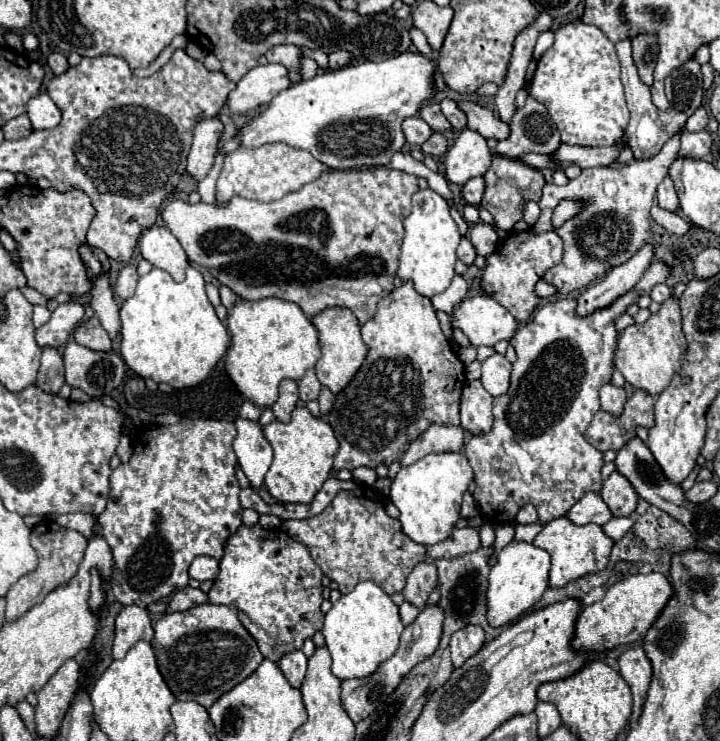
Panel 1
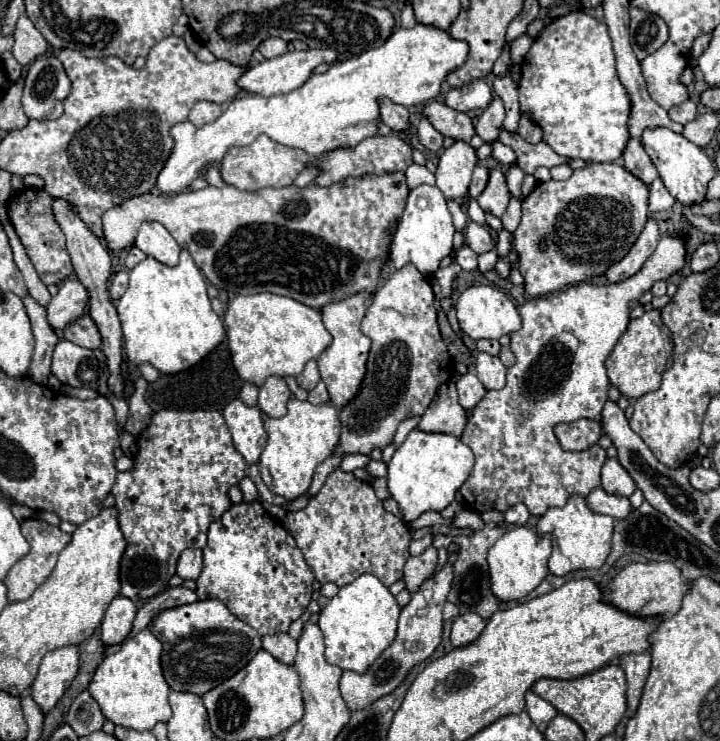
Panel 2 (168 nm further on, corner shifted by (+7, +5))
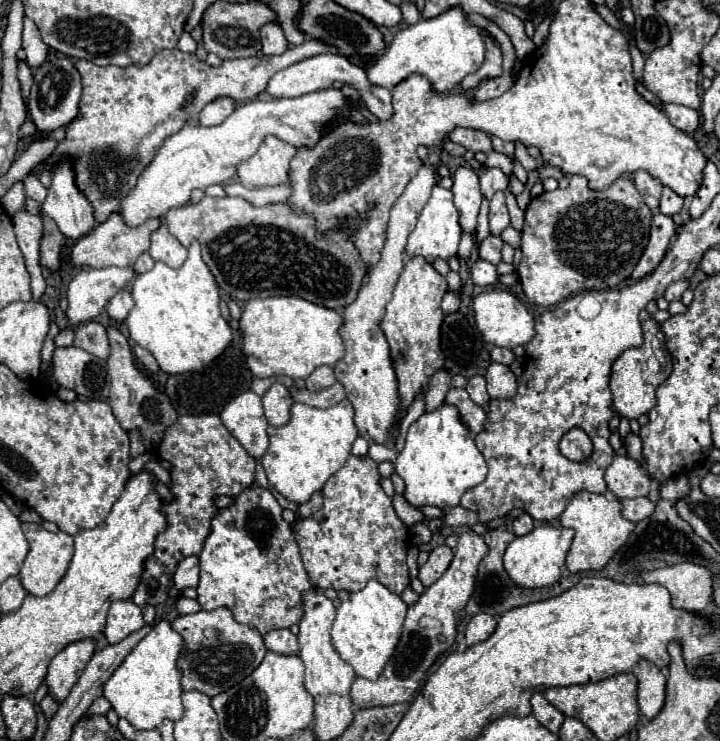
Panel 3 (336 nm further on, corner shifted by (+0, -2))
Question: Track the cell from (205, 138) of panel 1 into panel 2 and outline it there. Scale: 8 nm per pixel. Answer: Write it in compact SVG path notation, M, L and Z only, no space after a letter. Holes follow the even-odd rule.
M201 100L197 102L191 112L189 112L189 120L193 124L207 124L211 120L217 120L221 116L221 106L215 104L215 102L207 102L207 100Z

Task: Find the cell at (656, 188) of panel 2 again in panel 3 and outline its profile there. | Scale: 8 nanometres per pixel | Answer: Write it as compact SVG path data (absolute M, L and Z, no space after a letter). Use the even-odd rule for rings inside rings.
M664 187L662 197L660 197L658 211L660 211L660 213L664 213L664 215L670 215L670 217L672 217L672 215L680 213L682 205L684 205L682 197L680 197L680 195L676 195L676 193L674 193L670 187Z

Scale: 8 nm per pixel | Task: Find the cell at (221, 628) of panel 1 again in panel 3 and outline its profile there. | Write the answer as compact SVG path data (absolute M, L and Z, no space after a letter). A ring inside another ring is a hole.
M226 607L180 615L172 621L172 627L184 639L184 647L178 657L178 669L182 671L182 691L200 691L208 697L228 691L244 677L248 677L260 665L268 651L262 635L256 629L234 621L230 609Z

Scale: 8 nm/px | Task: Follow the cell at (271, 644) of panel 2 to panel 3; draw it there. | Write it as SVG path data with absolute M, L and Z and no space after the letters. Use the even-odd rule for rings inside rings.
M278 629L264 635L264 643L270 651L278 655L298 655L298 641L290 629Z

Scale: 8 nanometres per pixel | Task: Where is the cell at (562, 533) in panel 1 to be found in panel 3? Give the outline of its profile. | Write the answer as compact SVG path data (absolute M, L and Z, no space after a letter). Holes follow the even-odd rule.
M580 491L570 499L566 511L560 515L560 525L566 529L574 529L574 539L566 555L566 567L570 573L604 569L614 557L614 553L626 543L630 531L634 529L634 523L626 521L620 515L618 499L608 501L606 495L596 495L590 491Z

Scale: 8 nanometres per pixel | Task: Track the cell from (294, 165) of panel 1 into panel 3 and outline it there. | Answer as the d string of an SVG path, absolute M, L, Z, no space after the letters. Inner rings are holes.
M266 137L258 153L238 165L238 179L248 189L276 187L290 181L290 159L294 147L276 137Z

